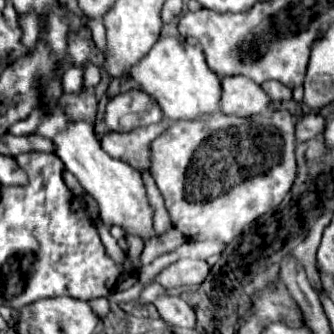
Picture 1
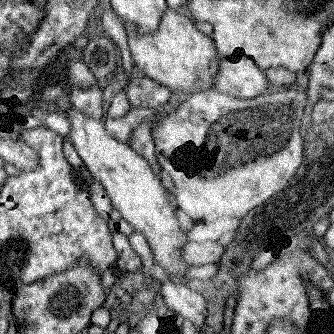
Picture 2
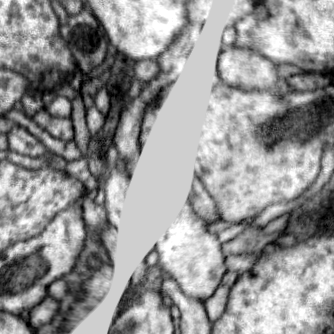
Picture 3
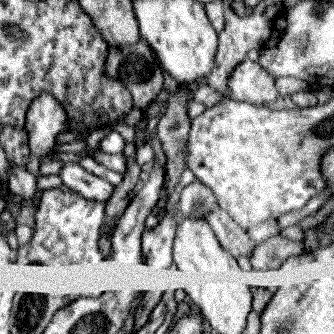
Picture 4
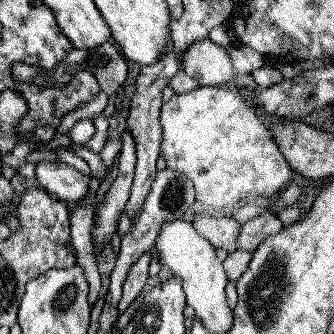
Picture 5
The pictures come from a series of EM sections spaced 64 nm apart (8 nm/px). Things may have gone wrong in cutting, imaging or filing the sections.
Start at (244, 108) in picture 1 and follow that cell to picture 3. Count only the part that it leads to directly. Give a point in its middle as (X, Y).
(243, 69)

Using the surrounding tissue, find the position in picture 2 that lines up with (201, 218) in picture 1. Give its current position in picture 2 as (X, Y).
(205, 202)

